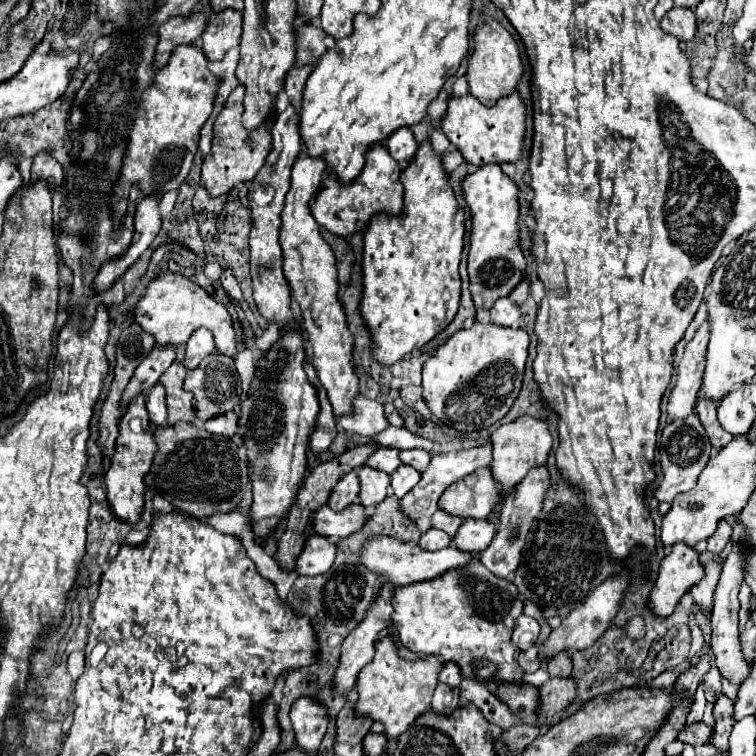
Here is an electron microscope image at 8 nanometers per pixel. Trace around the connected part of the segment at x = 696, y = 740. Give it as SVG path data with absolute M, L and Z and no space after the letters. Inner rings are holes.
M694 723L688 729L682 729L678 739L688 745L704 745L710 741L712 733L714 733L714 727L710 727L706 723Z

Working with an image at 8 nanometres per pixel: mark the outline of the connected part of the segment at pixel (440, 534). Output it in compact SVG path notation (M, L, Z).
M428 529L422 537L420 537L420 547L426 549L426 551L438 551L438 549L444 549L452 543L452 539L444 533L444 531L438 531L438 529Z

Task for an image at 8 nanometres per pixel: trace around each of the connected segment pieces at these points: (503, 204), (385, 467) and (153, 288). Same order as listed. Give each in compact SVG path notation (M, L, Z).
M490 163L464 177L462 197L472 215L468 275L474 305L476 309L490 309L494 305L490 309L490 321L498 327L516 327L520 311L508 295L524 279L526 271L526 259L518 247L518 187L498 165Z
M376 449L376 451L366 459L364 465L372 467L372 469L378 469L378 471L384 471L384 473L390 475L390 473L400 465L398 451L394 451L394 449Z
M164 271L156 279L148 283L144 297L134 305L134 323L140 325L144 331L154 335L156 343L160 345L182 345L188 341L190 333L198 327L206 327L214 335L216 349L224 355L234 357L236 353L236 333L232 327L230 313L222 303L218 303L212 295L208 295L200 285L192 283L190 279Z

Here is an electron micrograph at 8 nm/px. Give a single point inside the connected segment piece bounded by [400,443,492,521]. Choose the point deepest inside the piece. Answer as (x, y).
(422, 501)

